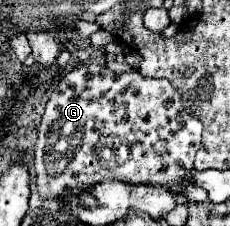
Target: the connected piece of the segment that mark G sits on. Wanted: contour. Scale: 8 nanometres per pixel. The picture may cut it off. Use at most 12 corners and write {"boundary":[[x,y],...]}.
{"boundary":[[87,65],[45,107],[37,191],[181,191],[203,125],[167,79]]}

